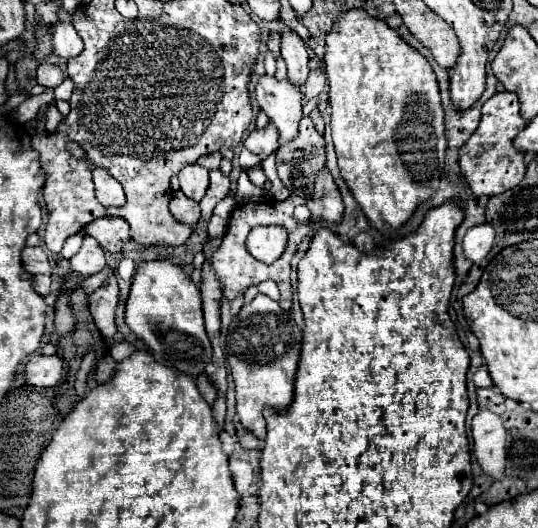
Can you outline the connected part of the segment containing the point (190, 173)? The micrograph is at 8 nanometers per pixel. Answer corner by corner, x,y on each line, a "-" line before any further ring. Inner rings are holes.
191,164
191,166
181,168
179,184
181,184
181,192
187,198
199,202
207,190
207,186
209,186
209,174
199,164

